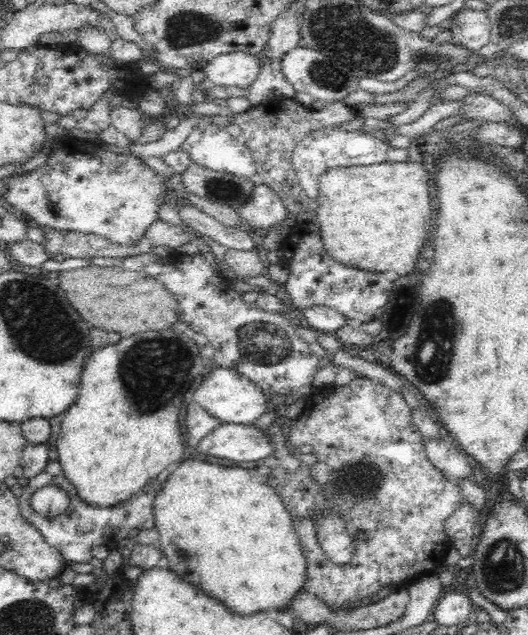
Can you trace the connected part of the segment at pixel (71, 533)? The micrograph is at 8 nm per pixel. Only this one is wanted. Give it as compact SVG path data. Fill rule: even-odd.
M57 458L50 459L39 475L29 479L18 500L20 501L20 512L24 520L36 527L43 534L45 541L61 552L61 556L66 559L67 563L89 563L93 559L91 554L93 547L105 545L109 550L117 549L119 541L125 539L131 529L144 530L154 527L153 502L161 486L157 479L151 479L127 501L122 501L120 504L111 507L91 506L77 497L77 490L73 488L73 485L69 484L67 476L61 471L61 462ZM45 485L57 485L69 494L69 507L67 507L65 513L47 519L47 517L35 512L30 506L30 497L37 489L41 489Z

